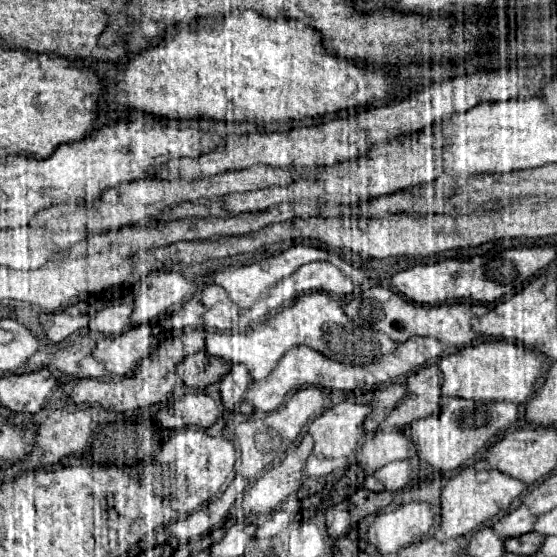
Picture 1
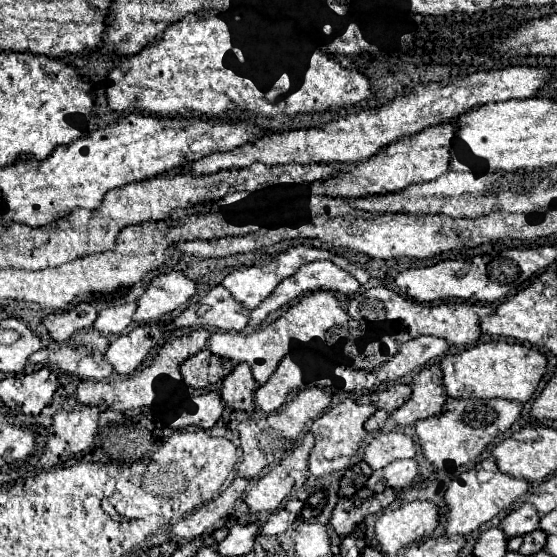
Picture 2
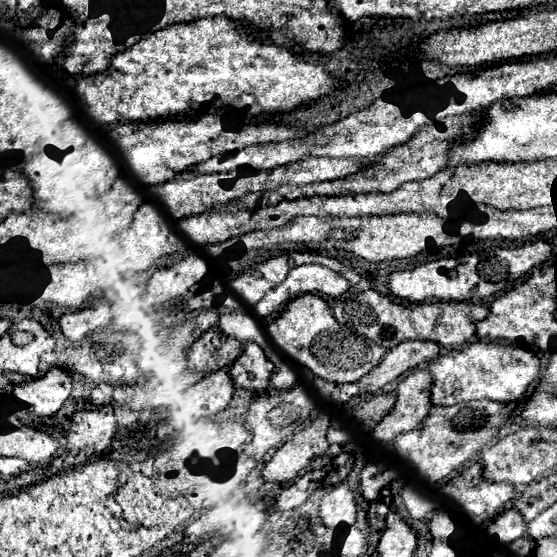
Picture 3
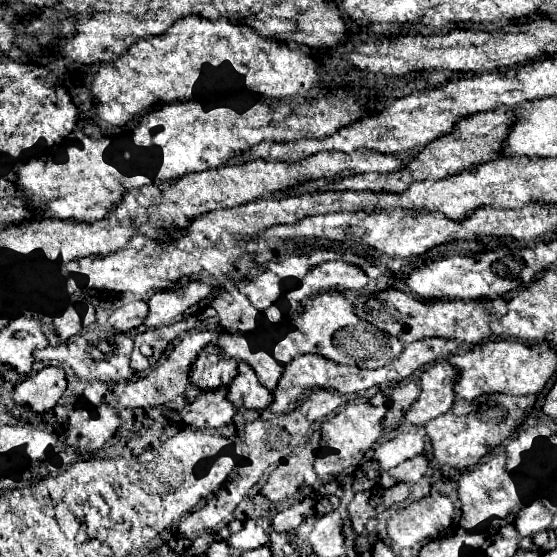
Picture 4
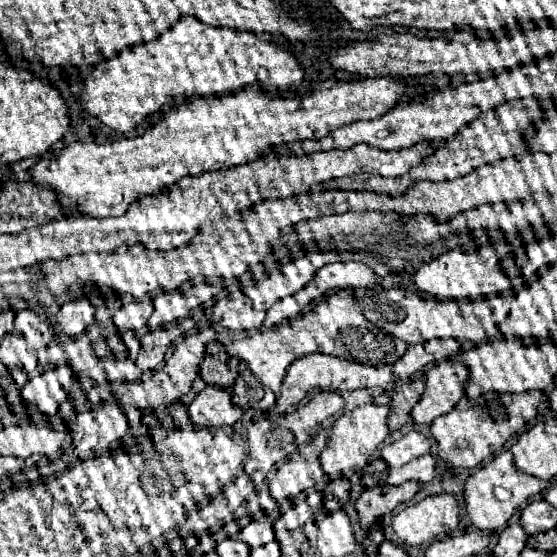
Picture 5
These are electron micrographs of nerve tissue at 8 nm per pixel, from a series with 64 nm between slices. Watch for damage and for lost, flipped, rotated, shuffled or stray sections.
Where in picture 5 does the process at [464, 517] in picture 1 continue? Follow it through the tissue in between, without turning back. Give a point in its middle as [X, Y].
[492, 495]

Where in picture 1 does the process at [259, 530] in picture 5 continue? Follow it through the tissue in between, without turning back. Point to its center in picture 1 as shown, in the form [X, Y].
[234, 545]

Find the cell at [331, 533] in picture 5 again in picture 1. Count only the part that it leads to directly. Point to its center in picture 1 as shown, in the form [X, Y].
[307, 543]

